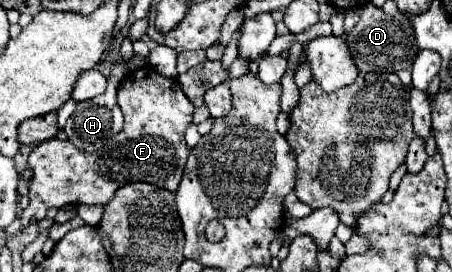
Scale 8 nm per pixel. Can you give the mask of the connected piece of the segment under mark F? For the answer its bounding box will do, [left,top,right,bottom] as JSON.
[21,67,195,229]

